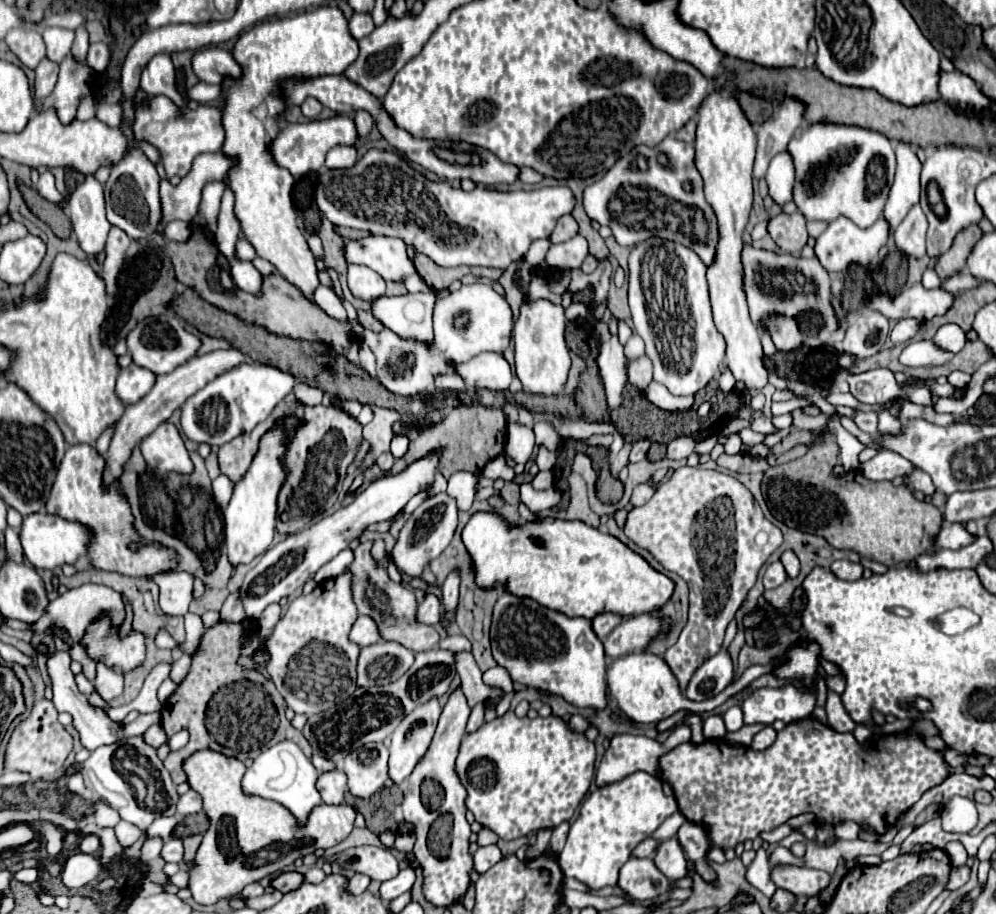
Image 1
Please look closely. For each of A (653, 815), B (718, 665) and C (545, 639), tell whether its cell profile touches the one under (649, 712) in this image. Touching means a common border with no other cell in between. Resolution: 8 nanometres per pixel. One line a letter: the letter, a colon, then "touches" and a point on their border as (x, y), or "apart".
A: apart
B: touches (709, 697)
C: touches (606, 682)

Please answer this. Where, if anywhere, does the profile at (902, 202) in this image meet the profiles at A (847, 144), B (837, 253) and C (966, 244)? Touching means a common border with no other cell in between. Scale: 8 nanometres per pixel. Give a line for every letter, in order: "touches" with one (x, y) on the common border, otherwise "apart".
A: touches (893, 177)
B: touches (888, 225)
C: apart

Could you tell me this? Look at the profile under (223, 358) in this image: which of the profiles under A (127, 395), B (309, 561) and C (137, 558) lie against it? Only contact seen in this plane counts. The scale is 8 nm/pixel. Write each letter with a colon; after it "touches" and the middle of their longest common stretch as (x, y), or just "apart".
A: touches (145, 395)
B: apart
C: touches (103, 472)

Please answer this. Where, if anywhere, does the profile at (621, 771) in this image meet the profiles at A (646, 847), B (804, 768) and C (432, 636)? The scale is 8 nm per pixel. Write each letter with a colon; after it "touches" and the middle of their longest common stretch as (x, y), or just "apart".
A: apart
B: touches (660, 768)
C: apart

